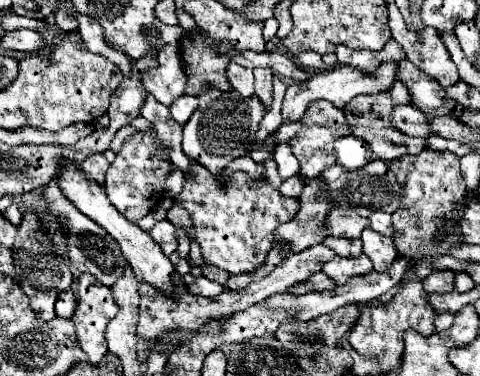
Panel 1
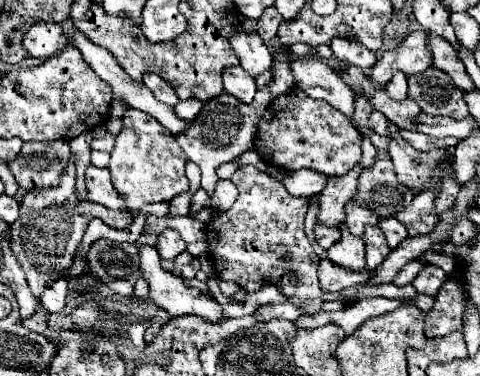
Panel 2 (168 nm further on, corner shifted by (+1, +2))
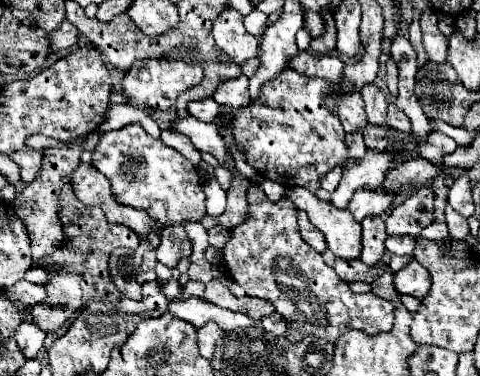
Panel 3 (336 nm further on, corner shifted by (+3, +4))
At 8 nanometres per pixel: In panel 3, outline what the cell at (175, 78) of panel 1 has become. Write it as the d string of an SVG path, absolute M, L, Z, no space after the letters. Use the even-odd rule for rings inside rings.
M159 58L159 60L147 60L139 68L127 70L125 78L121 80L121 92L127 98L127 104L133 104L135 108L153 108L151 116L159 124L161 130L171 128L169 122L177 118L175 112L175 102L177 96L203 80L203 68L192 62L183 62L183 60L171 60L171 58Z

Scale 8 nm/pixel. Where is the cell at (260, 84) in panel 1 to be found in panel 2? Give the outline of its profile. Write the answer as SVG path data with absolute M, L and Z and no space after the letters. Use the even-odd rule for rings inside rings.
M257 34L255 36L235 36L235 38L231 38L231 46L235 48L235 52L241 60L241 68L247 70L253 78L271 70L273 56Z

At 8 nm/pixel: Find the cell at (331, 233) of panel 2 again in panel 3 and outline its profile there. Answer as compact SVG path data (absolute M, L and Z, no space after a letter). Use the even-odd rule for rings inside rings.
M303 210L297 212L297 222L299 222L299 232L301 232L301 238L317 252L323 252L327 246L325 246L325 238L321 238L321 232L313 230L313 224L309 222L307 214Z

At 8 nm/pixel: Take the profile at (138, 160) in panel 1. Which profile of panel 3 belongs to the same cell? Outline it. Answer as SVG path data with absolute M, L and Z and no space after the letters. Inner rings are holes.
M139 124L103 134L93 150L93 166L111 182L111 194L119 204L145 210L163 226L205 218L203 180L197 176L197 168L177 150L153 140Z

